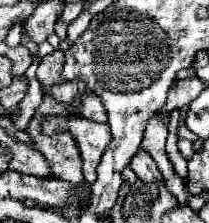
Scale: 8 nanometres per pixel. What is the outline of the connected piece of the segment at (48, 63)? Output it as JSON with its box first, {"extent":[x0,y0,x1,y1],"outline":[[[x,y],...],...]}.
{"extent":[37,50,67,88],"outline":[[[57,50],[59,54],[49,54],[45,58],[41,58],[41,64],[37,68],[37,80],[43,84],[43,88],[53,88],[55,84],[63,84],[67,82],[61,76],[63,64],[65,64],[65,52]]]}

